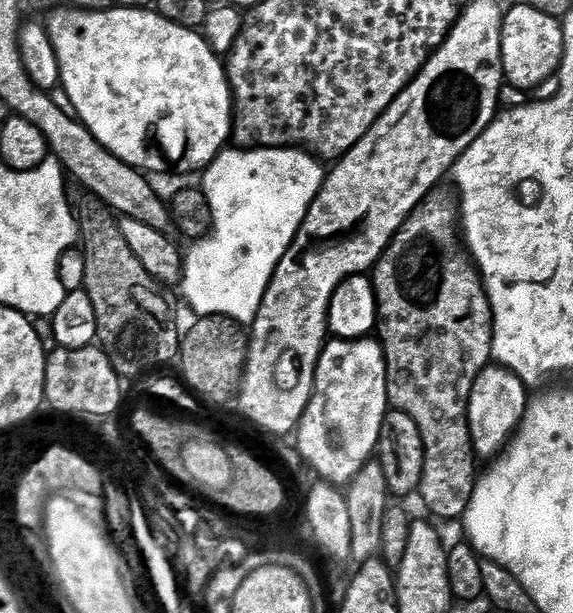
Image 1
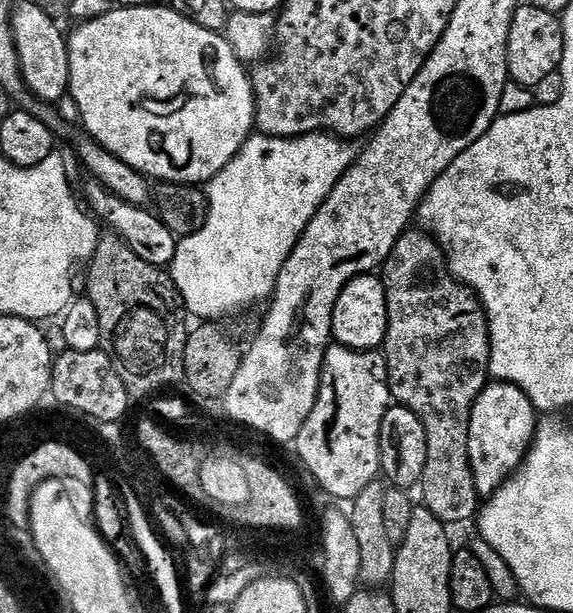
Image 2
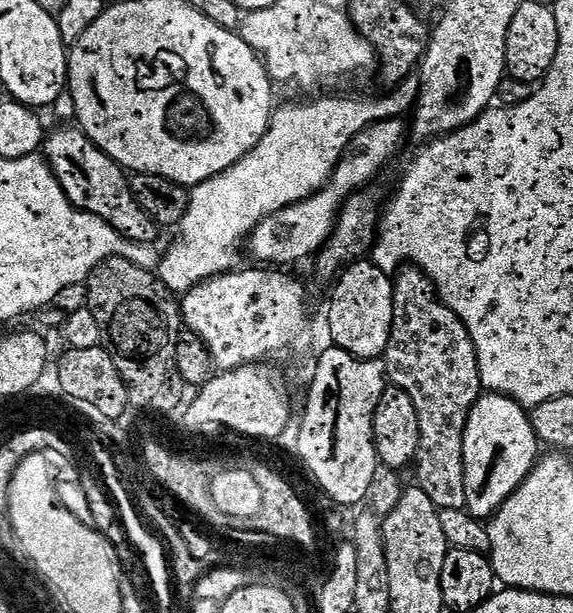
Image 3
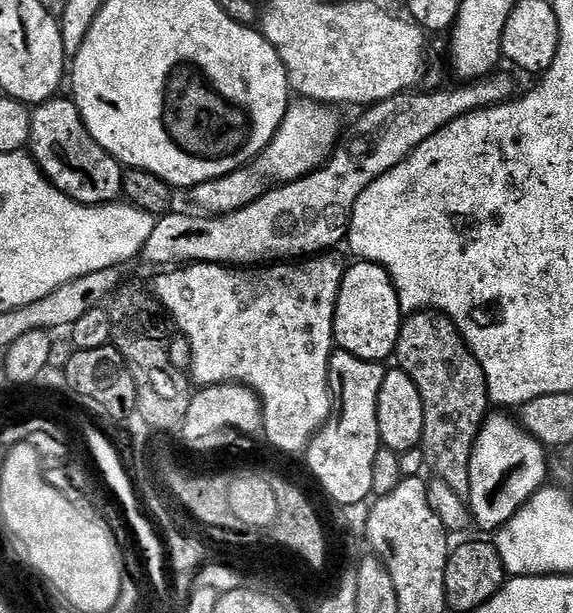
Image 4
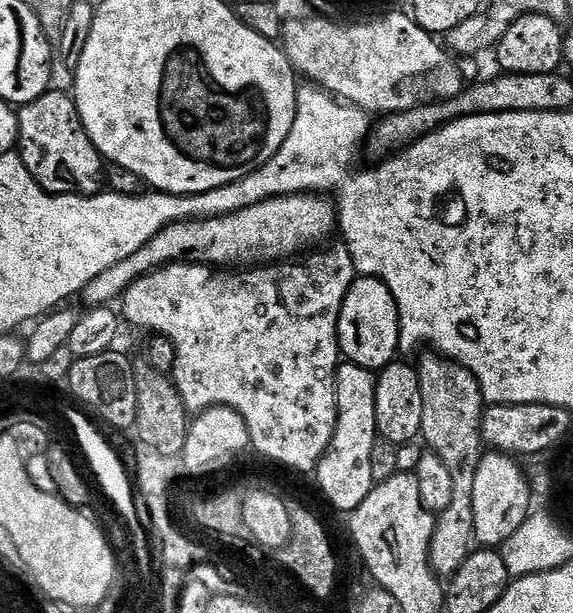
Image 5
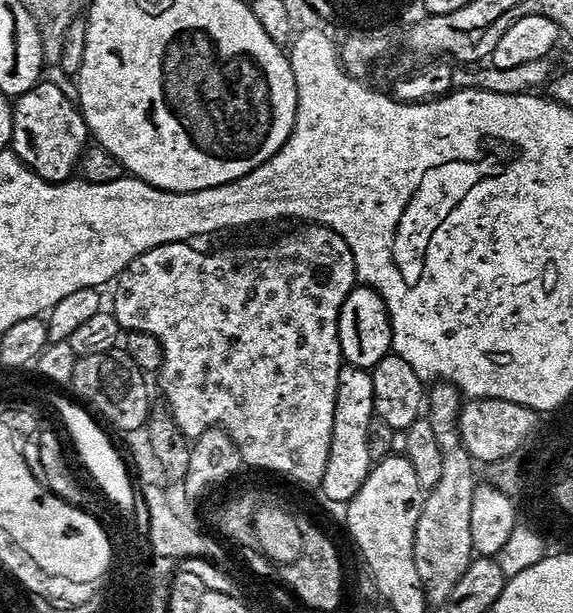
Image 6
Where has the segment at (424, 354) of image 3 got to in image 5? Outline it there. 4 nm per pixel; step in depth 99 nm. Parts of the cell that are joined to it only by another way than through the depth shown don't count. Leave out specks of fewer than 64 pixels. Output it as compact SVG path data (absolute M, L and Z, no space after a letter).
M439 354L424 356L418 363L419 378L422 392L422 440L428 443L427 447L446 464L453 479L453 501L444 512L439 513L436 522L436 535L432 538L430 546L430 562L432 569L441 578L451 578L456 571L466 562L466 558L474 551L474 540L472 527L472 495L474 494L474 474L478 470L482 459L481 420L486 409L486 401L480 383L476 375L463 368L455 360Z

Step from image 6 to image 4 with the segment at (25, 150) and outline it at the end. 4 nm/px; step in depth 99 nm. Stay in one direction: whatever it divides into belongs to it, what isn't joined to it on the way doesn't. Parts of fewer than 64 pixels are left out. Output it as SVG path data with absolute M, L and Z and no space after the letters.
M71 98L60 99L50 99L31 109L32 125L28 144L32 159L45 180L49 180L76 203L89 206L117 203L124 191L124 172L120 161L98 146L98 142L94 142L82 122L76 101Z

